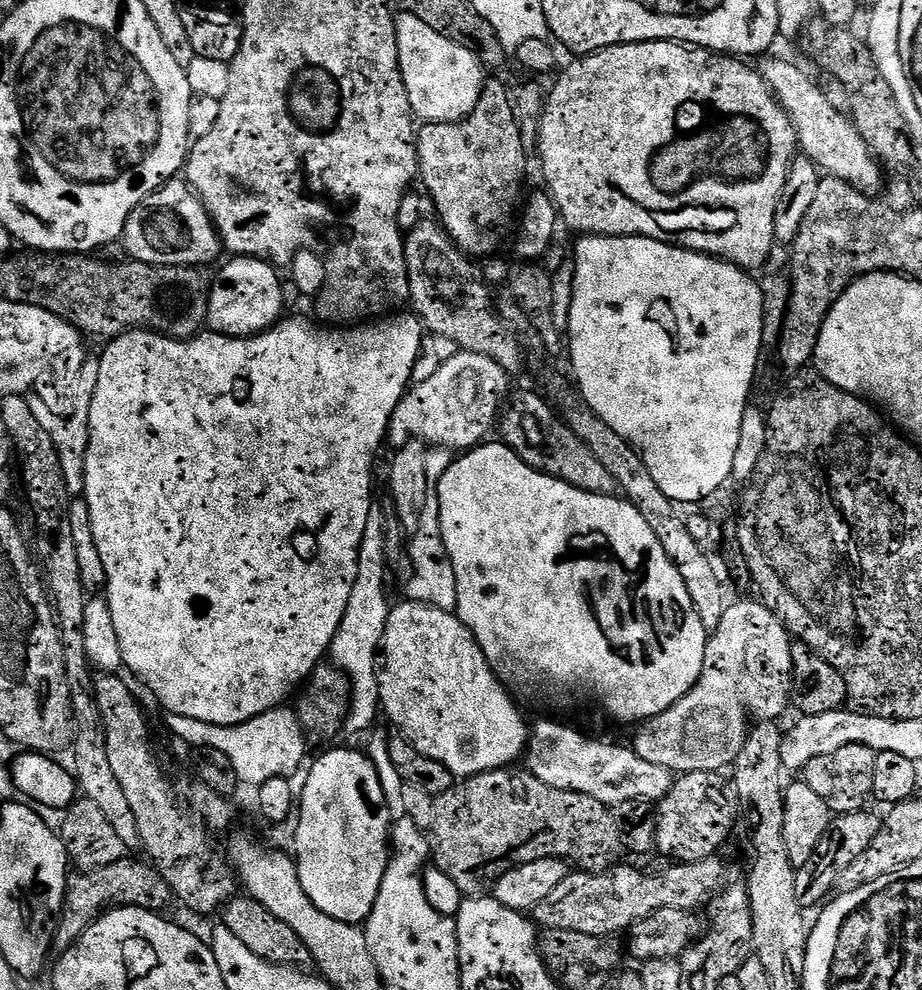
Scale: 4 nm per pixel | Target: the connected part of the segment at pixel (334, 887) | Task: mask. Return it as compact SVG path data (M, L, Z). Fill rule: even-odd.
M332 748L329 752L322 753L312 764L312 769L309 770L308 777L304 780L304 789L301 792L299 789L298 816L299 812L300 821L296 824L294 859L298 870L298 878L302 882L302 890L306 890L310 902L314 902L314 906L318 906L318 910L322 910L322 914L326 914L338 922L346 922L357 926L363 925L367 921L368 915L374 910L374 902L378 898L378 890L382 886L383 875L386 874L390 849L390 813L386 802L386 794L382 790L382 782L378 782L378 770L372 765L371 759L365 753L363 756L362 753L355 752L352 748Z

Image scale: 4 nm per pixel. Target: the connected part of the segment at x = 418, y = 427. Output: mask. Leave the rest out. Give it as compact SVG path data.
M463 350L453 353L445 364L438 365L420 385L417 383L409 387L398 402L386 437L393 449L397 450L412 441L423 441L428 446L438 448L471 450L485 443L489 439L488 431L497 427L502 405L509 395L509 373L489 356Z

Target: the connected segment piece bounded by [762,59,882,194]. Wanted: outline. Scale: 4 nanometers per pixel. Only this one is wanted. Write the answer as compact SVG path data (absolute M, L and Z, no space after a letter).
M767 60L763 61L762 75L796 128L799 151L827 175L845 180L869 194L875 193L882 168L858 134L856 125L845 113L830 106L828 99L822 95L819 83L811 80L802 69L795 68L788 60Z

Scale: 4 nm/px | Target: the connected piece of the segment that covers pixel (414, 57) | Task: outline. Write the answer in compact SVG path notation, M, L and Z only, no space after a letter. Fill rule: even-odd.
M400 12L395 22L400 69L413 117L420 122L438 124L467 118L474 106L478 106L478 98L484 89L486 72L480 60L466 50L466 46L458 46L458 42L450 42L450 38L442 38L438 30L430 30L430 26L414 18L414 14Z

